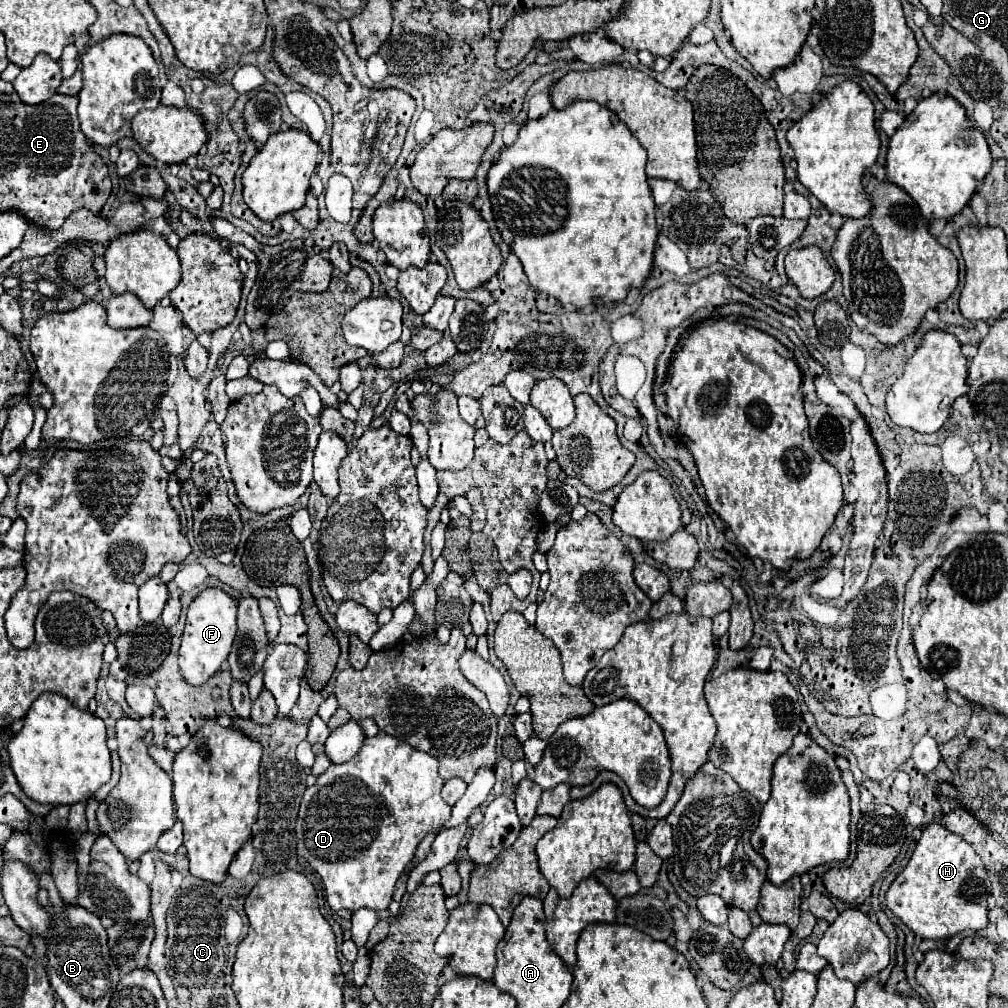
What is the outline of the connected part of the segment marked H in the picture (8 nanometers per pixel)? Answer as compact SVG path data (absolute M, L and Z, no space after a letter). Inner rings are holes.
M931 822L913 850L909 864L897 874L887 890L887 908L921 938L945 940L963 930L987 926L987 896L991 884L987 870L975 850L959 834Z

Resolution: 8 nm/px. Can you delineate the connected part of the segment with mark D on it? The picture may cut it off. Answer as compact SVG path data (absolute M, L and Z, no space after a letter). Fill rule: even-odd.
M385 732L367 738L361 750L345 764L331 764L317 784L305 790L301 800L295 833L296 852L321 876L325 888L325 900L331 910L385 910L391 904L395 882L413 860L419 842L449 818L451 806L443 802L441 786L443 778L437 772L437 758L411 748L395 736Z

